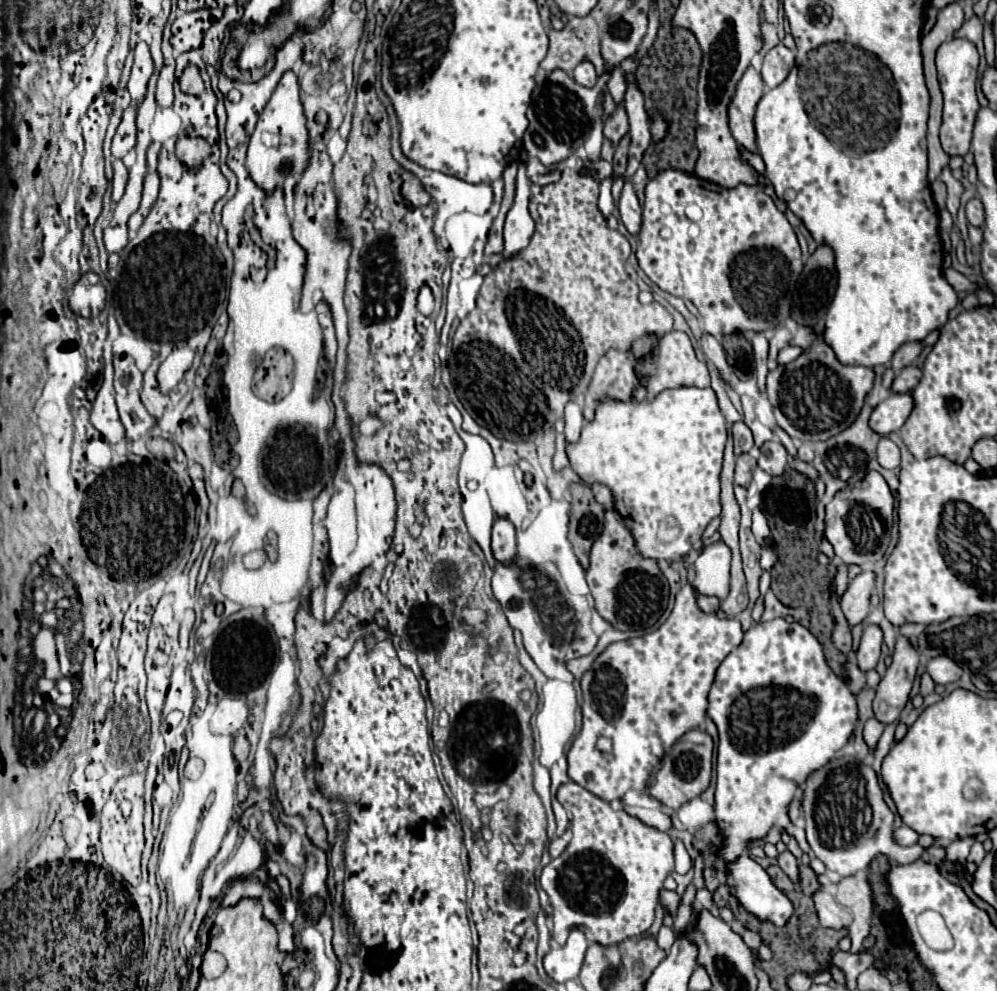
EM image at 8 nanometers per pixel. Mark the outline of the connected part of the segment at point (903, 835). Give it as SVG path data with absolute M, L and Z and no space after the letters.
M897 827L895 829L895 841L901 845L913 845L913 843L917 843L917 839L919 839L919 835L909 827Z

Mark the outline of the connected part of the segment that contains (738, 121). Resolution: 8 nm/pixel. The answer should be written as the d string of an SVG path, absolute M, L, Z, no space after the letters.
M749 67L741 77L735 97L729 105L729 127L733 137L743 149L753 149L753 153L757 151L757 135L753 133L753 113L757 109L757 101L765 93L763 87L765 85L761 75L753 67Z

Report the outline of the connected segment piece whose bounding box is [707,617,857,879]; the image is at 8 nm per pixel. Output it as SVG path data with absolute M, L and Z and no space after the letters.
M783 617L779 619L773 619L773 621L761 621L761 623L755 623L743 637L741 645L729 653L725 657L725 661L719 665L717 673L715 673L715 681L711 685L711 691L709 691L709 707L707 707L707 715L713 719L713 723L717 725L717 731L719 731L719 749L717 749L717 791L715 791L715 817L713 821L717 823L719 827L719 833L721 833L721 849L717 849L715 853L715 863L713 867L717 869L717 875L723 877L723 879L729 879L729 871L727 871L727 865L737 861L737 857L743 855L743 851L749 847L751 841L759 841L759 839L765 839L765 835L769 833L771 827L781 827L781 829L791 829L791 821L789 821L789 803L793 801L795 793L799 791L801 783L807 779L807 775L815 769L821 769L823 765L827 765L827 761L831 761L843 747L845 743L849 741L849 737L853 735L853 729L855 729L855 723L857 723L857 699L855 695L849 691L849 687L833 673L833 669L827 665L825 661L825 655L823 655L823 649L819 645L819 641L815 639L815 635L807 629L807 627L801 627L797 621L793 623L787 623Z

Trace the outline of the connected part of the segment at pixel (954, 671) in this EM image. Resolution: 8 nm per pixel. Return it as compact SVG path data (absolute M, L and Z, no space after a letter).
M933 657L929 659L927 663L927 673L931 675L931 679L937 683L937 685L947 685L947 683L953 683L961 677L961 667L951 659L951 657Z

